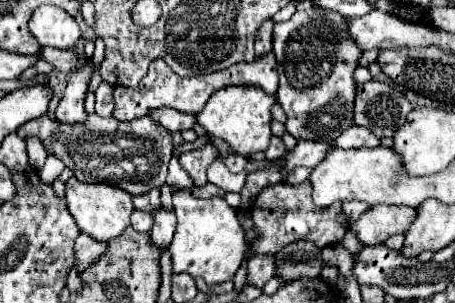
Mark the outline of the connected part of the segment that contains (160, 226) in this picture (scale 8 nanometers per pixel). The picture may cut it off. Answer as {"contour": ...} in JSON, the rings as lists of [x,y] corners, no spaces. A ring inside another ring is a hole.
{"contour":[[[159,209],[159,211],[153,213],[153,217],[155,217],[155,225],[153,225],[151,233],[149,233],[151,243],[155,247],[159,247],[159,249],[165,249],[167,245],[171,245],[171,237],[175,233],[175,225],[177,225],[175,215],[165,211],[165,209]]]}

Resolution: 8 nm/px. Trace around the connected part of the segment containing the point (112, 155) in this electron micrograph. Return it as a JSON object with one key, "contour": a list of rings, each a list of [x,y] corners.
{"contour":[[[47,115],[27,121],[17,129],[21,137],[39,137],[49,153],[59,157],[73,169],[75,177],[83,183],[111,183],[131,195],[147,193],[151,187],[161,187],[167,177],[167,165],[173,151],[171,133],[151,117],[139,117],[131,123],[119,123],[113,117],[103,119],[89,115],[85,125],[61,125]]]}

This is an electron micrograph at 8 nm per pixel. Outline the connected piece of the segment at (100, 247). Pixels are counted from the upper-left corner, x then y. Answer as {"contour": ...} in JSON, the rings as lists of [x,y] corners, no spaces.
{"contour":[[[81,233],[77,237],[77,261],[75,261],[77,271],[83,271],[89,265],[93,265],[95,259],[101,257],[105,251],[107,251],[107,245],[105,243],[99,243],[93,237],[87,237],[87,235]]]}

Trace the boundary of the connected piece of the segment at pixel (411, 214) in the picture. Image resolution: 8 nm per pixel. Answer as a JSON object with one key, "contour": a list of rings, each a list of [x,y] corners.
{"contour":[[[375,205],[365,211],[353,225],[353,233],[363,245],[379,245],[395,233],[405,233],[413,223],[417,209]]]}

